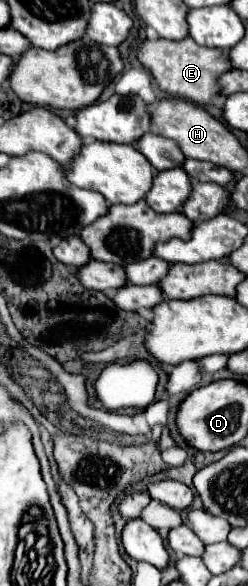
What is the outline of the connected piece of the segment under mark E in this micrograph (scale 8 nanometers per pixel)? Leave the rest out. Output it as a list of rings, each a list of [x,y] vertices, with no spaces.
[[[189,36],[183,40],[145,40],[137,48],[137,60],[143,68],[147,68],[159,88],[171,96],[195,102],[195,104],[209,104],[211,98],[219,92],[215,86],[215,76],[219,72],[227,72],[231,66],[227,64],[227,54],[219,48],[207,48],[195,44]]]

